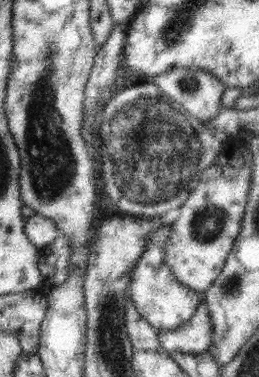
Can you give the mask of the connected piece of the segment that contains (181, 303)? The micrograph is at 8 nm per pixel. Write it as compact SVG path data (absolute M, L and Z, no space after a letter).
M170 221L154 230L149 237L148 249L142 254L134 268L130 284L129 295L136 311L154 329L161 331L176 330L184 322L187 322L197 310L198 304L203 302L203 293L190 290L182 286L173 276L170 268L163 262L163 247L167 237L172 231Z

